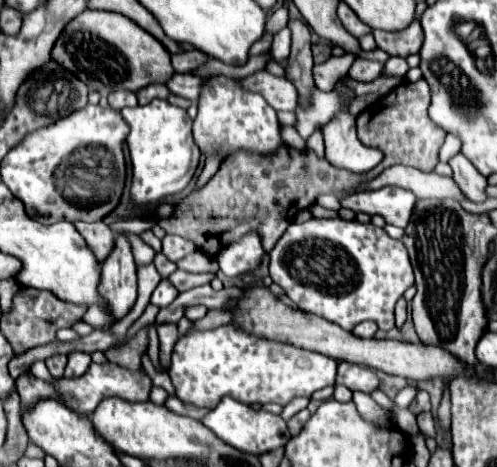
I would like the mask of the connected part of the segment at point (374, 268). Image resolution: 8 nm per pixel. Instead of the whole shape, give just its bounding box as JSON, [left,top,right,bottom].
[270,216,414,330]

